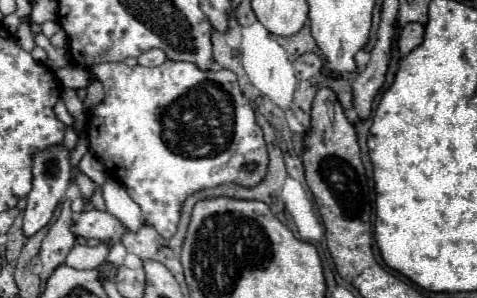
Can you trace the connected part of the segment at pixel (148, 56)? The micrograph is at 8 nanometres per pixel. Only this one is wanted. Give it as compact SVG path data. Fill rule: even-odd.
M148 50L148 52L142 52L138 56L138 64L140 66L160 66L162 62L166 60L166 54L162 50Z

